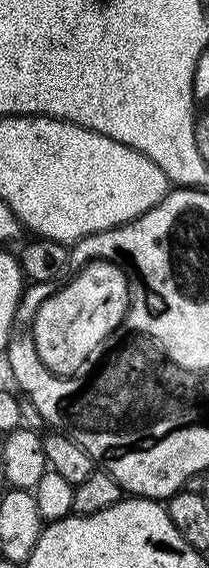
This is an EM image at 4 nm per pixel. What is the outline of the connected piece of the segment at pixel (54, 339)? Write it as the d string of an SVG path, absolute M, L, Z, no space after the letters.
M92 260L72 279L36 308L32 320L32 340L39 360L59 377L83 370L90 353L99 350L109 333L124 322L131 303L128 278L114 263Z

